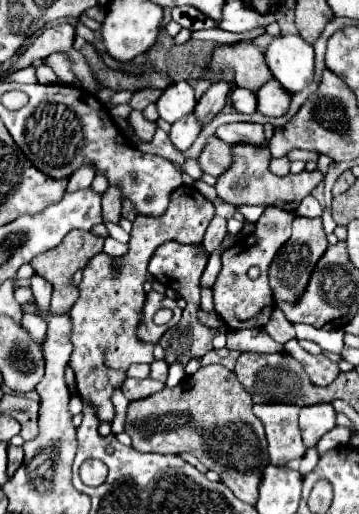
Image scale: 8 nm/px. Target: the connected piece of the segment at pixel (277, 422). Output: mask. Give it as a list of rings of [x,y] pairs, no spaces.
[[[255,404],[253,414],[263,422],[269,458],[273,466],[301,458],[307,450],[299,430],[299,406],[295,404]]]

